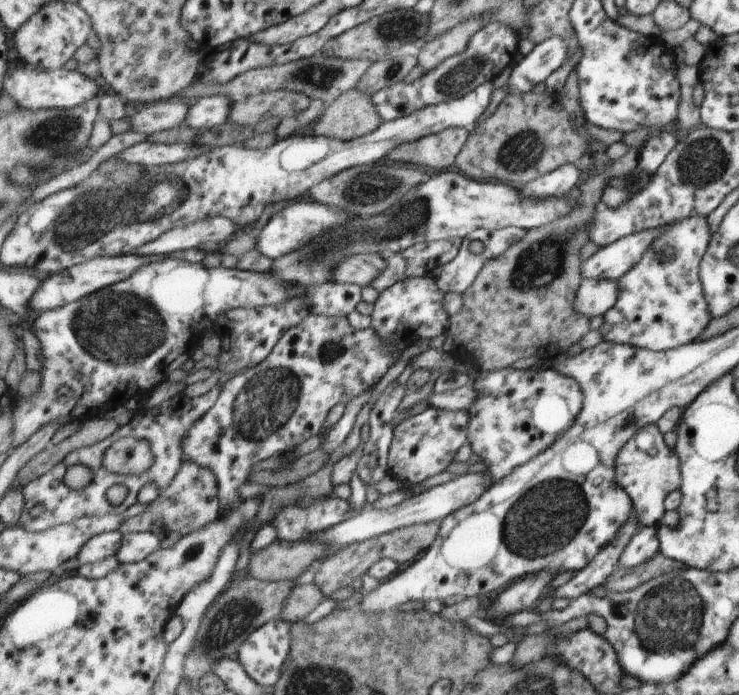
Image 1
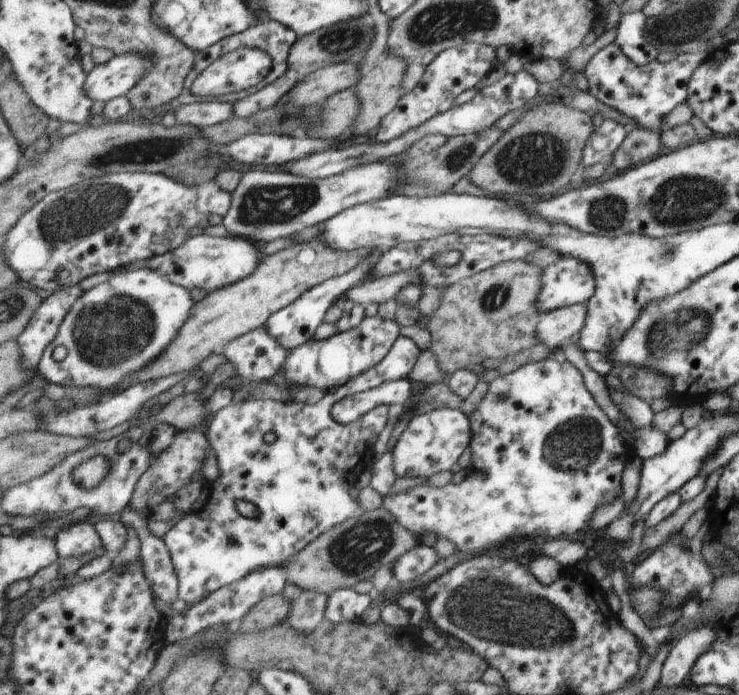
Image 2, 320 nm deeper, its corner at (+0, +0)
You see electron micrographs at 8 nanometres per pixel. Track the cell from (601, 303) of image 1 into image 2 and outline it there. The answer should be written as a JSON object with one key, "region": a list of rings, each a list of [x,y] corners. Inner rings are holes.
{"region":[[[574,304],[546,312],[536,324],[535,335],[547,348],[561,346],[573,336],[577,336],[584,323],[584,304]]]}

